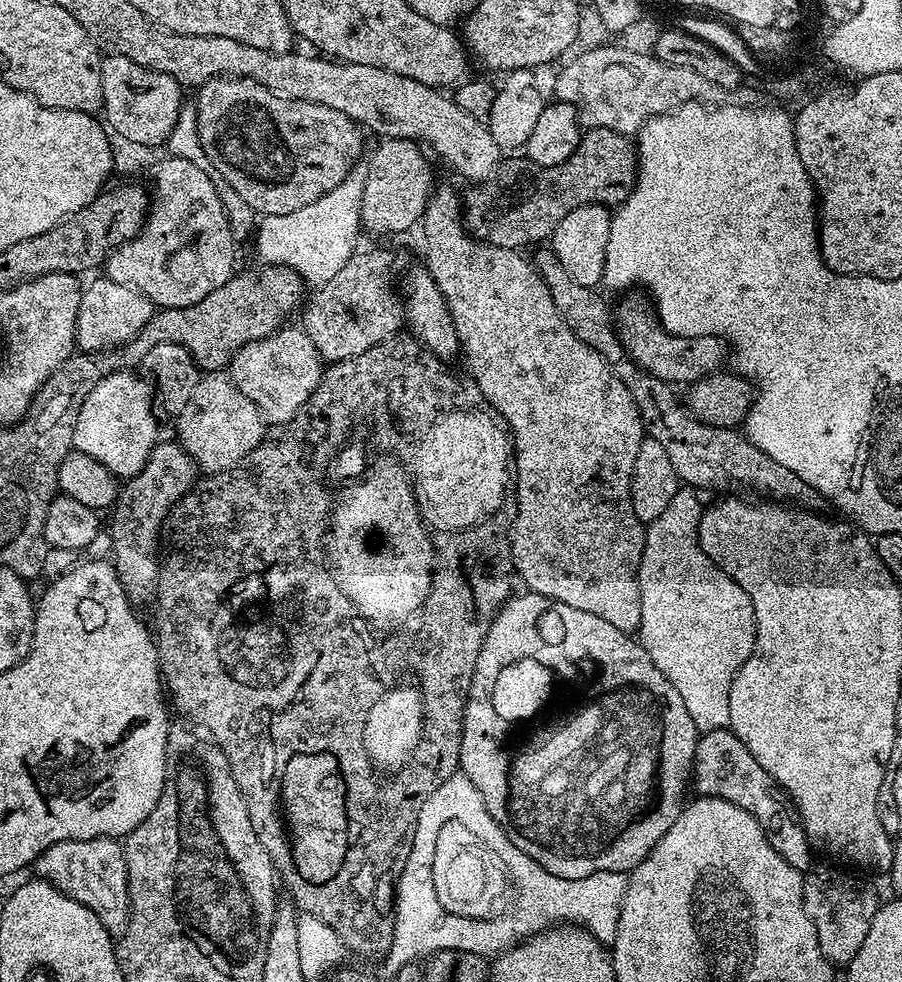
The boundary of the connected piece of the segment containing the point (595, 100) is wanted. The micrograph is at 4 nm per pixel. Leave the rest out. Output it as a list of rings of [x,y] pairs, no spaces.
[[[592,48],[572,60],[556,76],[556,100],[574,106],[585,129],[605,128],[631,137],[650,118],[688,104],[692,100],[713,106],[725,99],[725,89],[714,86],[702,74],[675,62],[664,64],[655,56],[632,48]]]

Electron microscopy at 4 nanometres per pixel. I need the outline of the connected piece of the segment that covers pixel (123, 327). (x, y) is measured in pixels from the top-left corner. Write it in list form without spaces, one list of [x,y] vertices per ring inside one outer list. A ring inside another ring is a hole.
[[[101,278],[85,287],[80,293],[80,309],[76,319],[76,348],[84,354],[100,354],[103,348],[116,348],[133,340],[150,322],[154,305],[135,288],[127,288],[118,282]]]

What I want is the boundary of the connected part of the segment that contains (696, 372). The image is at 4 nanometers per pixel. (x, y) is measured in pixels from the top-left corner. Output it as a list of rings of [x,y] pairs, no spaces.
[[[643,295],[640,296],[622,301],[620,309],[614,312],[614,323],[629,360],[673,386],[687,386],[704,376],[711,376],[713,372],[721,371],[723,364],[720,363],[726,360],[721,341],[706,334],[696,334],[689,339],[687,335],[665,331],[660,320],[650,314],[649,301]]]

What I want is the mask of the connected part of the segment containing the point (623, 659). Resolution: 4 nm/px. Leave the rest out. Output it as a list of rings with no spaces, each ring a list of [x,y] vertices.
[[[531,590],[521,593],[521,596],[509,595],[497,609],[481,643],[464,702],[459,771],[477,787],[482,802],[486,802],[486,810],[490,810],[494,822],[500,824],[512,845],[550,874],[577,880],[599,872],[631,873],[648,856],[662,834],[670,830],[685,803],[684,787],[690,784],[698,739],[696,723],[694,718],[690,718],[690,710],[686,710],[686,702],[682,702],[678,690],[670,686],[662,670],[656,668],[631,635],[606,622],[606,618],[586,614],[586,610],[578,610],[575,606],[566,606],[566,602],[558,602]]]

